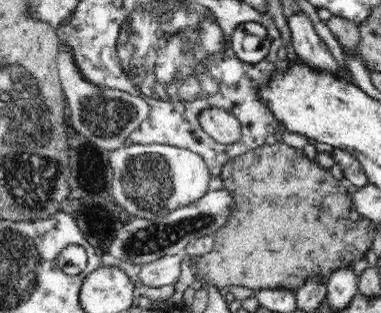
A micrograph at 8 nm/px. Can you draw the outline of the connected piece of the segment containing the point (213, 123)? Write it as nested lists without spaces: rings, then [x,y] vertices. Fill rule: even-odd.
[[[205,107],[197,111],[197,122],[205,133],[223,144],[235,143],[241,137],[239,120],[219,107]]]

